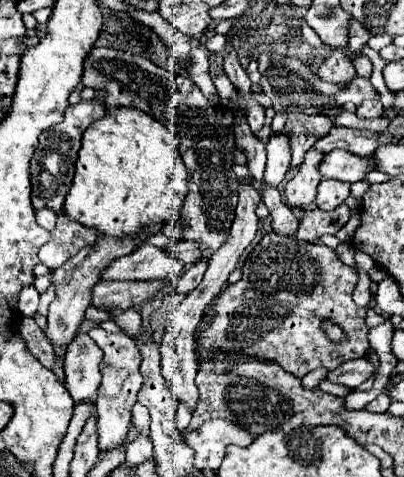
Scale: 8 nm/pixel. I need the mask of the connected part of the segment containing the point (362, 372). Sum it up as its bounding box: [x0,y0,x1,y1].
[328,355,376,387]

